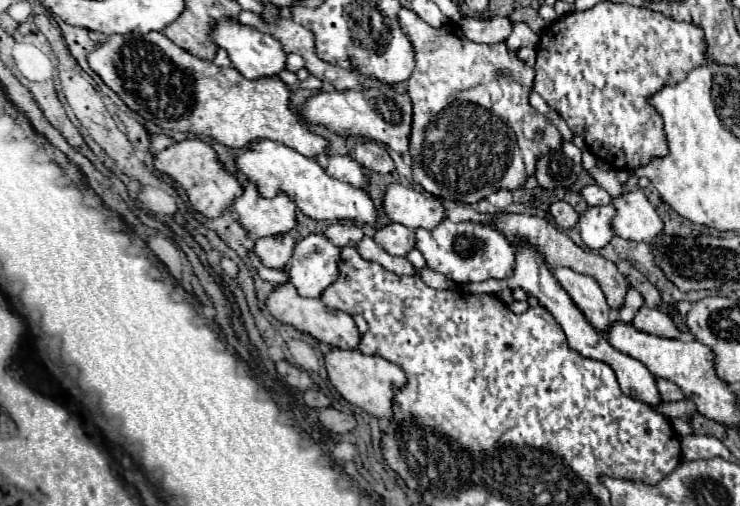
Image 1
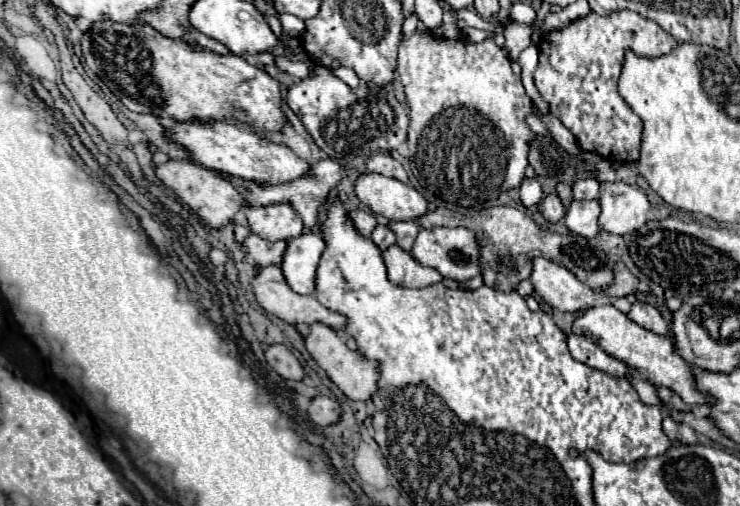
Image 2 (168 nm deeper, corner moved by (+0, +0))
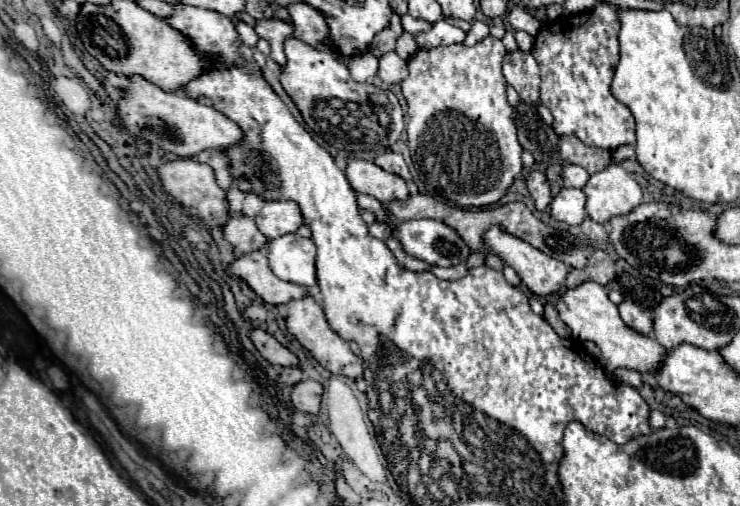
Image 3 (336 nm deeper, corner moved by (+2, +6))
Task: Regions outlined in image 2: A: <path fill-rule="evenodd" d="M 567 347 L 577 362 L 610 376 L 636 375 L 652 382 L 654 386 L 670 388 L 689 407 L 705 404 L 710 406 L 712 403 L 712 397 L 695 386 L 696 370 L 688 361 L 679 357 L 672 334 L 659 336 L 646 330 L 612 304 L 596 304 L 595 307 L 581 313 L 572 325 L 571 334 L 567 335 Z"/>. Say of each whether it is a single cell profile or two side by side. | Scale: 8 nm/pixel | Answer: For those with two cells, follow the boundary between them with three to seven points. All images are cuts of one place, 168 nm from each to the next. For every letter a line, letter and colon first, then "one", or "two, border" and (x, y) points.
A: two, border (571, 333), (579, 333), (595, 341), (608, 353), (621, 359), (634, 374)

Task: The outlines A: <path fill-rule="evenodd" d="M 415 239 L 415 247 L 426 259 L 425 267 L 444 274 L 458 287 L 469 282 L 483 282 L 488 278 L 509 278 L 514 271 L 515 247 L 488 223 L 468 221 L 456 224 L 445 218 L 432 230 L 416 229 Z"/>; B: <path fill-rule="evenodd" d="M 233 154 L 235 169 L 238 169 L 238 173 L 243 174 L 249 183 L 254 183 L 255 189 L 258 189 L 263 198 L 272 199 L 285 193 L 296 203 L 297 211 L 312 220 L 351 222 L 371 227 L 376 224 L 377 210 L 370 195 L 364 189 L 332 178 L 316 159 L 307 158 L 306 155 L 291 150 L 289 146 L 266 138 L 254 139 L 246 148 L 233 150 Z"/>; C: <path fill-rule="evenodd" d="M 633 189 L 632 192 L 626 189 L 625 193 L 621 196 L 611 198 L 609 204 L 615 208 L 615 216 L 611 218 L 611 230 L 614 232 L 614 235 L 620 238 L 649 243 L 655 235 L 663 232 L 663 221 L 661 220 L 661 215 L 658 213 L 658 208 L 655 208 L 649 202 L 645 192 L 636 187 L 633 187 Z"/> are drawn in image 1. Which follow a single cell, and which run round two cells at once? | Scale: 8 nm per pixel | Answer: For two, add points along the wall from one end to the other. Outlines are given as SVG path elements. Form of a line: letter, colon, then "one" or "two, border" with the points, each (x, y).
A: one
B: one
C: one

